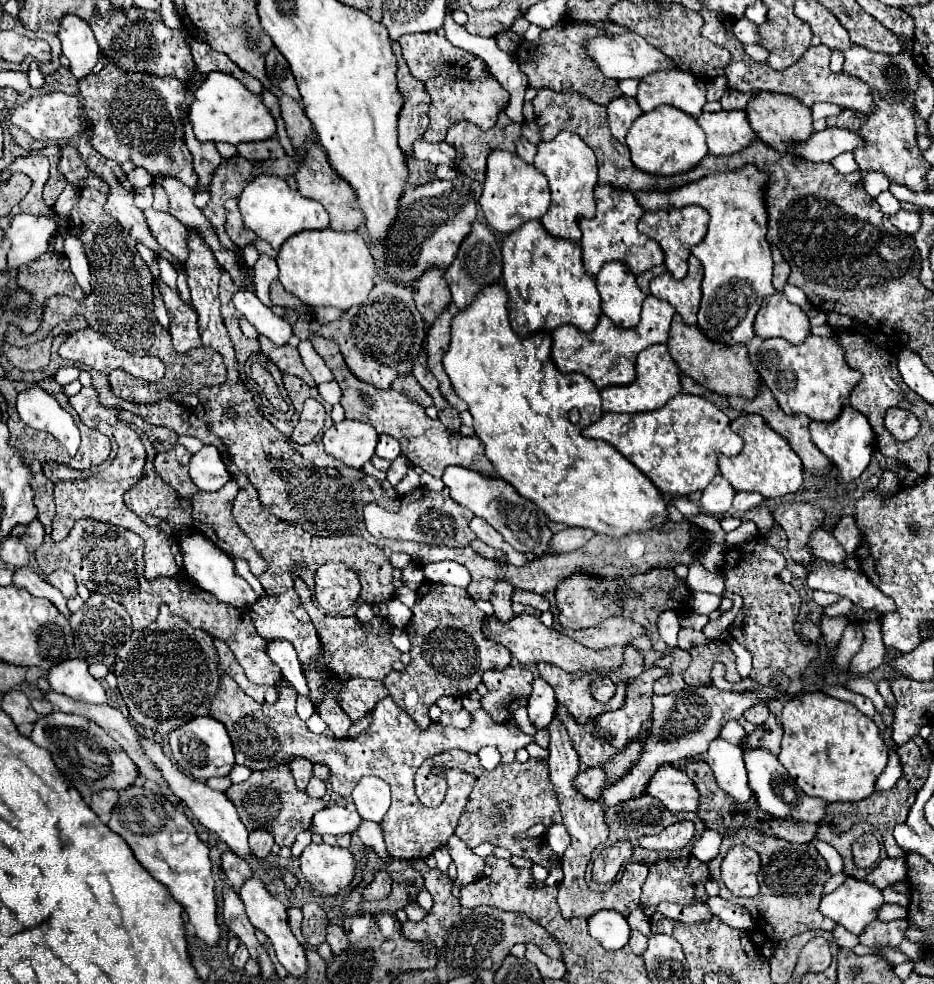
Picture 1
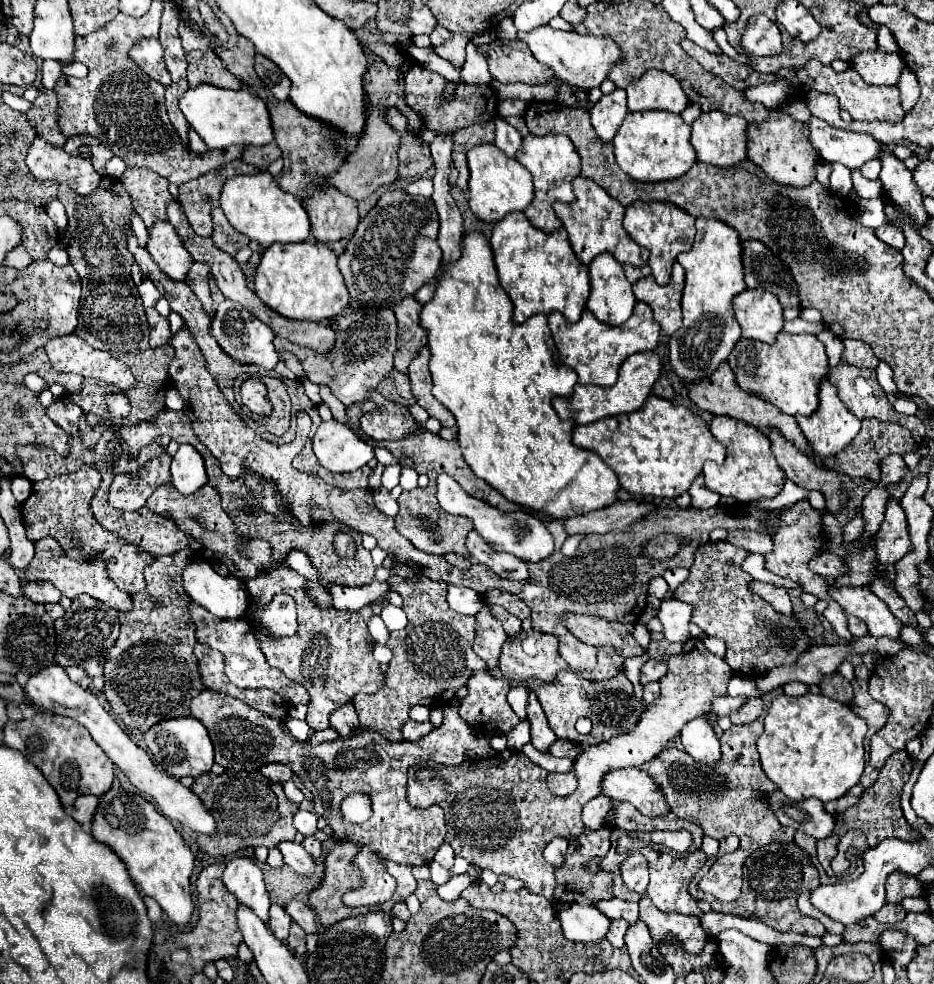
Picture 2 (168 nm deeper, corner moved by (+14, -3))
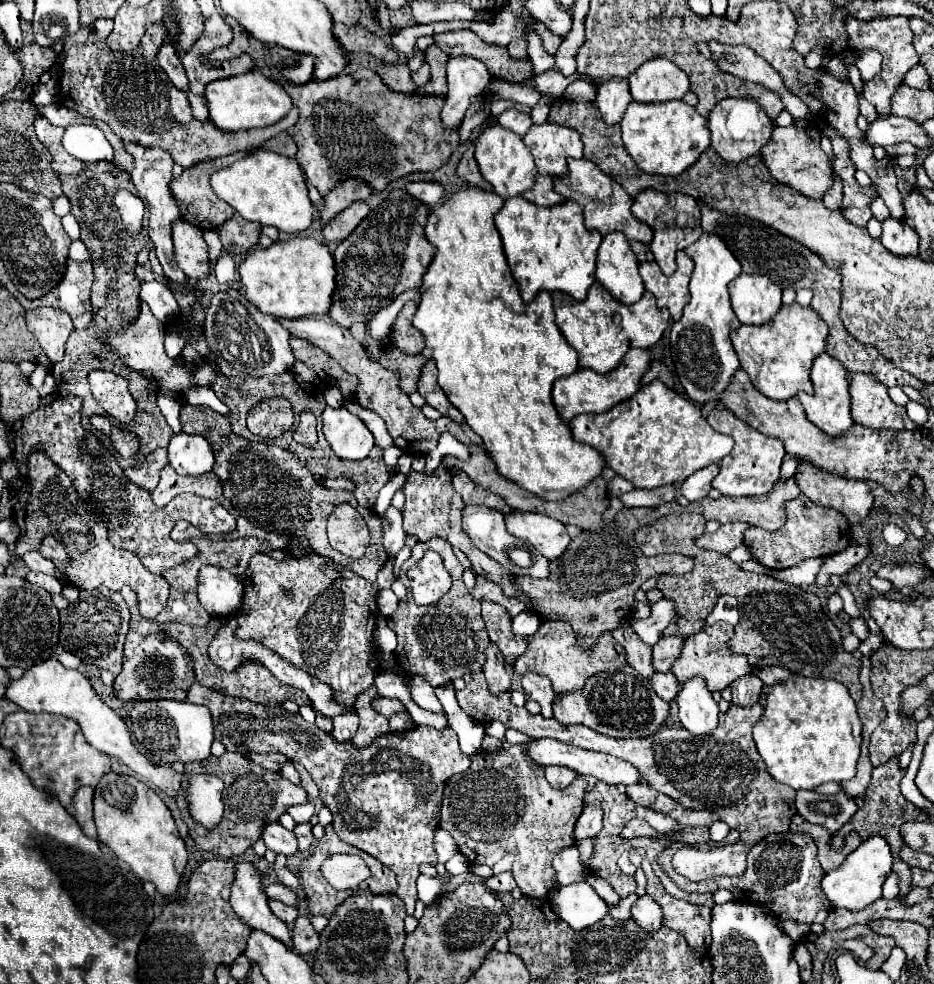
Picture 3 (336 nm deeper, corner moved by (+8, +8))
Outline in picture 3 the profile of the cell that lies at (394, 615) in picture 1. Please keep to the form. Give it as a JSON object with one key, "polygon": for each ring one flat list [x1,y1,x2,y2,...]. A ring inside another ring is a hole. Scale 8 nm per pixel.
{"polygon":[[379,590,377,594,377,608,383,616,391,616,397,610,399,598,393,594,393,590]]}

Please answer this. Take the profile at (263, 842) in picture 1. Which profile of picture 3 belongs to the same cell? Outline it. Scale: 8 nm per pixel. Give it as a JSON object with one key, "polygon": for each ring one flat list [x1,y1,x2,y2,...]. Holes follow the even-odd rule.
{"polygon":[[235,864,235,882,231,886,231,906,239,920,249,922,251,930,261,930,287,948,293,946,289,928,269,910,269,898,261,888,261,874,253,864]]}

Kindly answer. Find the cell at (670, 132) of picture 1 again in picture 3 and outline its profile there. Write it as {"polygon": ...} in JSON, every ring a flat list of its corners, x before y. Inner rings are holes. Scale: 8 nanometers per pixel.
{"polygon":[[683,100,655,104,631,102,621,120,621,130,627,152,637,162,637,166,647,174,677,176,711,146,707,120]]}

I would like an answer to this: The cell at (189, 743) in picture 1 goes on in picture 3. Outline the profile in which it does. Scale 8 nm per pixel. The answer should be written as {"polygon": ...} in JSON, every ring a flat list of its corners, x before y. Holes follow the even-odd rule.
{"polygon":[[135,700,129,708,133,742,153,764,199,762,211,754,213,724,205,706,175,700]]}

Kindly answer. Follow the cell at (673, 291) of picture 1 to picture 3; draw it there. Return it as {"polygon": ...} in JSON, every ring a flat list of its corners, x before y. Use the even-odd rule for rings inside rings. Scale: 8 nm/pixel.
{"polygon":[[681,250,677,252,677,270,673,276,663,276,657,262,641,262,641,278,645,290,657,298,657,308,667,308,673,320,679,320,689,302,689,276,693,260]]}

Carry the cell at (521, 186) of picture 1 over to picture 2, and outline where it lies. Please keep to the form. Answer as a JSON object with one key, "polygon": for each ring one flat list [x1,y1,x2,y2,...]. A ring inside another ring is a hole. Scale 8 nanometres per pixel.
{"polygon":[[477,145,467,153,469,159,469,209,483,223,497,223,507,213,525,211,533,201,533,179,517,159,505,157,495,145]]}

